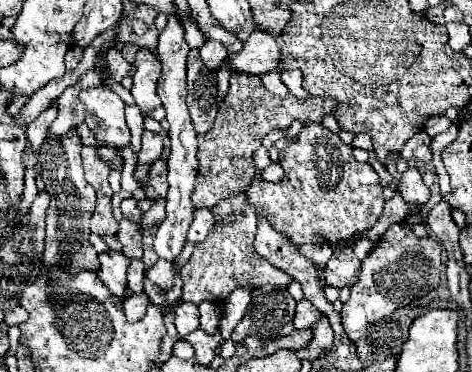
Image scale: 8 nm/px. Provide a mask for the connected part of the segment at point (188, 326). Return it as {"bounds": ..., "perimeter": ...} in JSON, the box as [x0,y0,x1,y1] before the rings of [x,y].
{"bounds":[175,303,199,337],"perimeter":[[[179,303],[175,307],[175,327],[181,337],[195,331],[199,327],[199,309],[193,303]]]}

